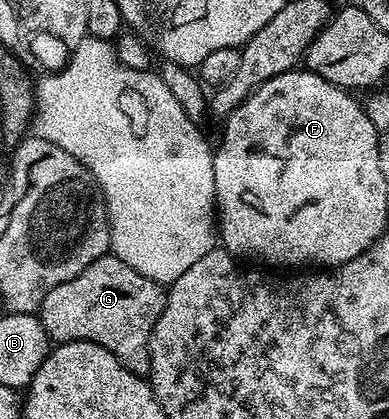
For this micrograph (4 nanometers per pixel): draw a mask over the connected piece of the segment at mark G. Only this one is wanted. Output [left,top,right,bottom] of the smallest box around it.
[38,255,166,377]

